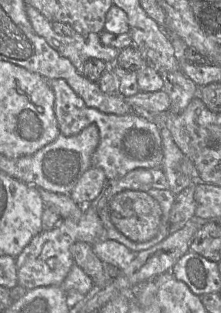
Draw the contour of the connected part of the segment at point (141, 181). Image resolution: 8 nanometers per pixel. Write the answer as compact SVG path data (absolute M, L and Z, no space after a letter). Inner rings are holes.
M161 167L159 168L136 168L121 178L108 180L101 193L90 202L101 219L105 229L105 238L116 240L131 251L139 253L147 250L170 235L169 218L166 224L160 224L157 235L147 242L134 242L118 231L110 220L109 204L110 200L118 193L125 190L139 190L148 192L151 188L169 189L169 183Z

